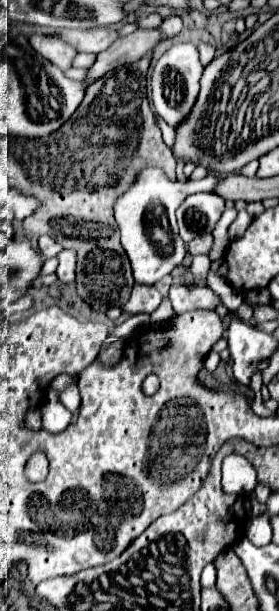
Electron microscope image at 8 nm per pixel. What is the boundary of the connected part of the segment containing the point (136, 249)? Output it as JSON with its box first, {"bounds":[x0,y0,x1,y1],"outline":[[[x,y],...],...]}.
{"bounds":[115,169,221,285],"outline":[[[145,169],[139,173],[137,181],[131,185],[129,191],[125,191],[117,203],[115,203],[115,221],[121,231],[121,245],[131,261],[135,283],[141,285],[155,285],[165,275],[171,275],[175,267],[183,263],[185,257],[185,243],[179,237],[177,221],[175,221],[175,209],[181,205],[181,201],[197,191],[211,191],[215,185],[221,183],[219,177],[207,175],[199,181],[169,181],[161,169]]]}

